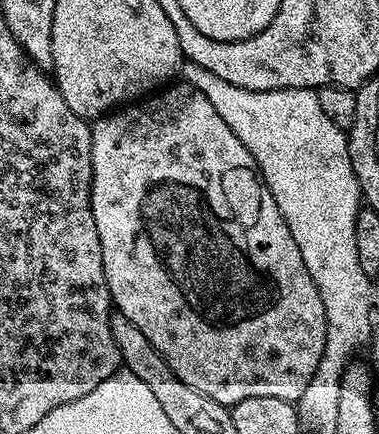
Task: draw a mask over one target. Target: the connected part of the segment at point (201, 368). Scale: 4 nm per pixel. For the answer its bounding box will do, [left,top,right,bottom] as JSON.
[90,84,326,408]

